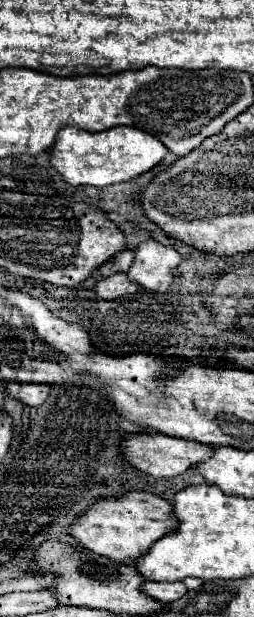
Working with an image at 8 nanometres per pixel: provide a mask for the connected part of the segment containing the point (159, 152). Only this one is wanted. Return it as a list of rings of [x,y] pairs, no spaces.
[[[62,126],[50,150],[50,164],[70,186],[88,184],[102,188],[108,184],[128,182],[152,170],[166,154],[168,150],[162,142],[138,128],[116,126],[104,132],[86,132],[78,126]]]

